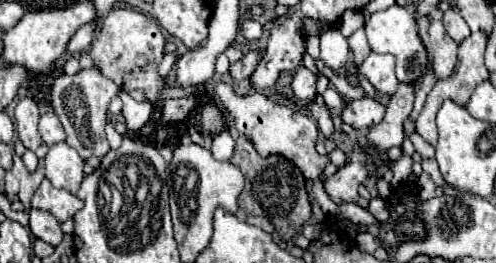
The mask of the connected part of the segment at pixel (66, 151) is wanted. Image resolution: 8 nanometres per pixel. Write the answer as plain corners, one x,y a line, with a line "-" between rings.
57,143
45,157
45,177
53,183
53,187
77,193
85,177
83,165
85,161
75,149
71,149
67,143

